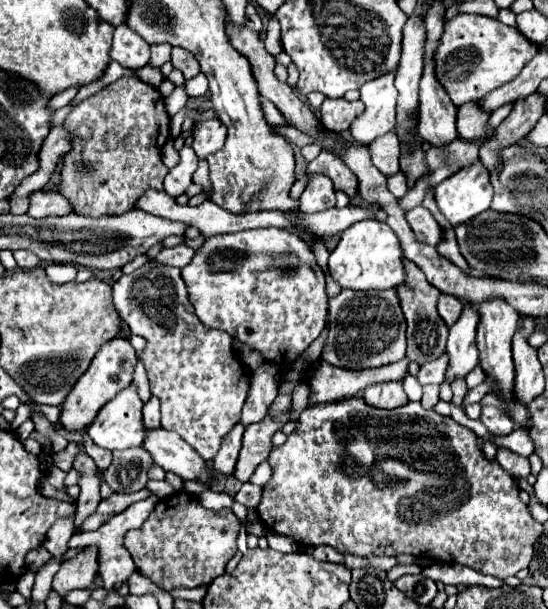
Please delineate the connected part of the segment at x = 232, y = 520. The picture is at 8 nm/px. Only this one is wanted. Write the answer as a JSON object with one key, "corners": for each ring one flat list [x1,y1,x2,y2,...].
{"corners":[[176,492,156,504,140,530,126,532,124,546,138,572,148,576,158,588,196,588,208,586,216,576,224,574,228,560,236,554,238,528,240,520,232,510,206,510,198,498]]}

